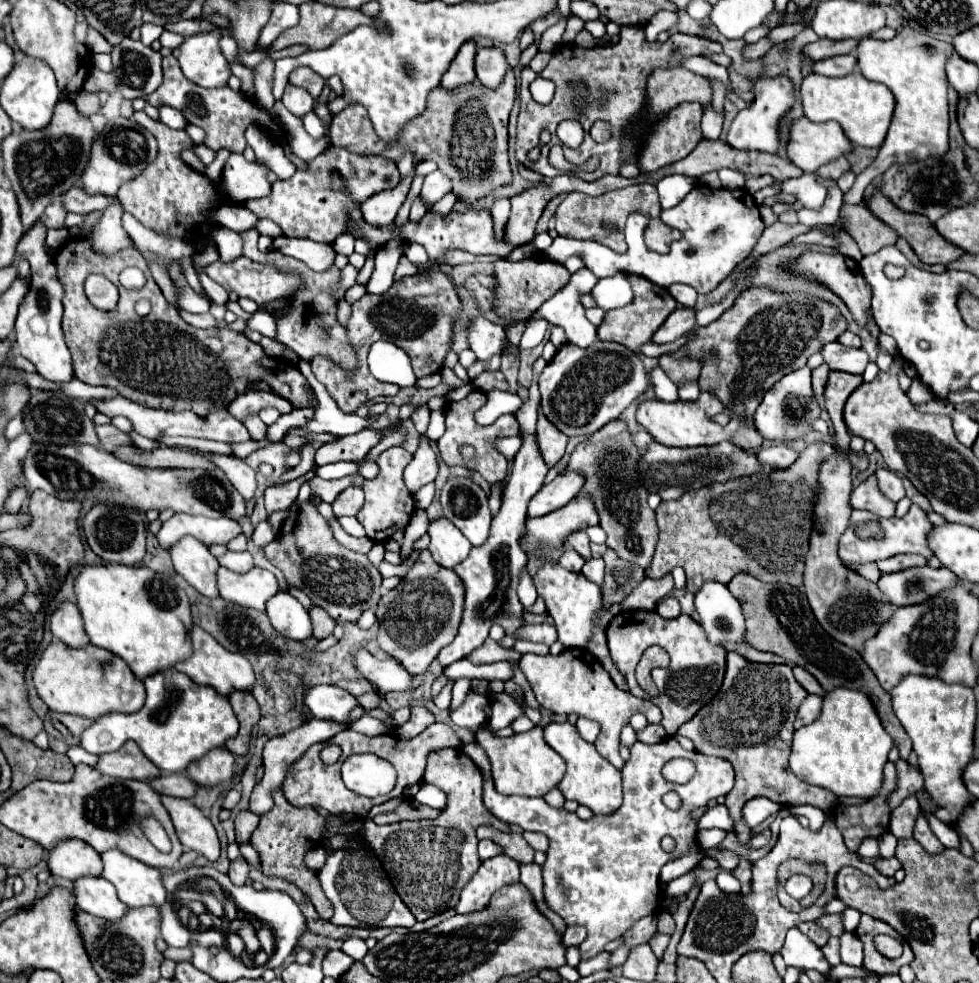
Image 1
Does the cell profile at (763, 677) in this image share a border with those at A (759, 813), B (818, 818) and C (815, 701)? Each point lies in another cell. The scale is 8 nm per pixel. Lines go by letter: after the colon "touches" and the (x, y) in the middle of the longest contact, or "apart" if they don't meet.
A: touches (753, 798)
B: touches (811, 805)
C: touches (796, 712)

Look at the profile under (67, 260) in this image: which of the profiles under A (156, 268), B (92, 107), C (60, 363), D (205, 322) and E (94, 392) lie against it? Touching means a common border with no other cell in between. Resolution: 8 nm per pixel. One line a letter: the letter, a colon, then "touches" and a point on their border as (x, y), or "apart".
A: touches (155, 280)
B: apart
C: touches (61, 316)
D: touches (192, 325)
E: touches (97, 385)

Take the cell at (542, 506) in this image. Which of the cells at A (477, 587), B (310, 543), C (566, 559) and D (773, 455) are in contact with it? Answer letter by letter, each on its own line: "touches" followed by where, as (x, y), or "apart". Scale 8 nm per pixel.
A: touches (531, 498)
B: apart
C: apart
D: apart

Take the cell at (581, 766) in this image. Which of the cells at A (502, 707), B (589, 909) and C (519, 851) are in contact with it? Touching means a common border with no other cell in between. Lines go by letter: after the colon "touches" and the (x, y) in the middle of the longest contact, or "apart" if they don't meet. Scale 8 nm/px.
A: apart
B: touches (621, 799)
C: apart

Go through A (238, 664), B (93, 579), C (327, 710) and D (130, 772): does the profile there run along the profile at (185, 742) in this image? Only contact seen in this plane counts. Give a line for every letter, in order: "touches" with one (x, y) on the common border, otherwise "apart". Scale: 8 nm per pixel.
A: touches (200, 684)
B: touches (157, 672)
C: apart
D: touches (140, 750)

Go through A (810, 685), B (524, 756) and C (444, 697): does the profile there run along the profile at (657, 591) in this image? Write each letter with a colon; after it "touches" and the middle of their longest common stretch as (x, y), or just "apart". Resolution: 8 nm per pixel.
A: apart
B: apart
C: apart

